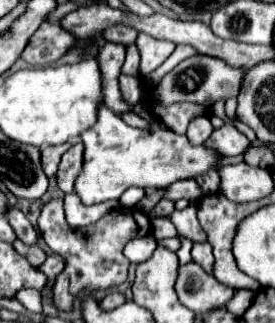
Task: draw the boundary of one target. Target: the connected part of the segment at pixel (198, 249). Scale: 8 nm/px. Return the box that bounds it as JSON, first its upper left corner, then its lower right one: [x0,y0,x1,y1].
[191,243,213,275]

